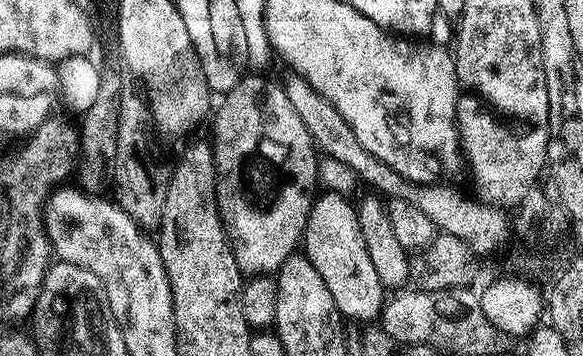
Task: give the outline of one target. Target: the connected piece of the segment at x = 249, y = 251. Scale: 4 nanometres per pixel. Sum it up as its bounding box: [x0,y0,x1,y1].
[210,73,317,277]

